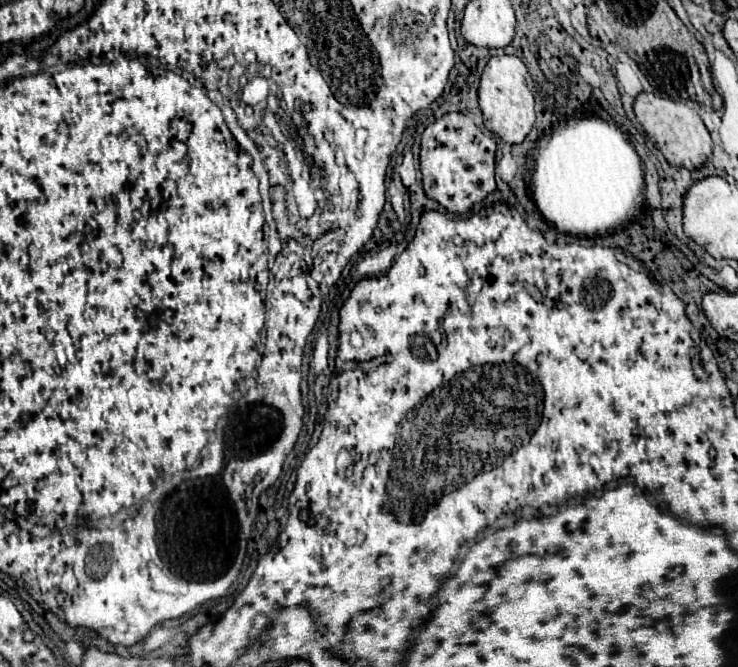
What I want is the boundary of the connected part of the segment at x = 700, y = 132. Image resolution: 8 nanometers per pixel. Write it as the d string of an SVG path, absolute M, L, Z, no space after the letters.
M643 92L637 96L633 110L645 132L657 142L657 148L663 152L671 166L699 170L705 164L705 160L713 154L713 140L709 136L709 130L705 128L703 120L693 108Z

